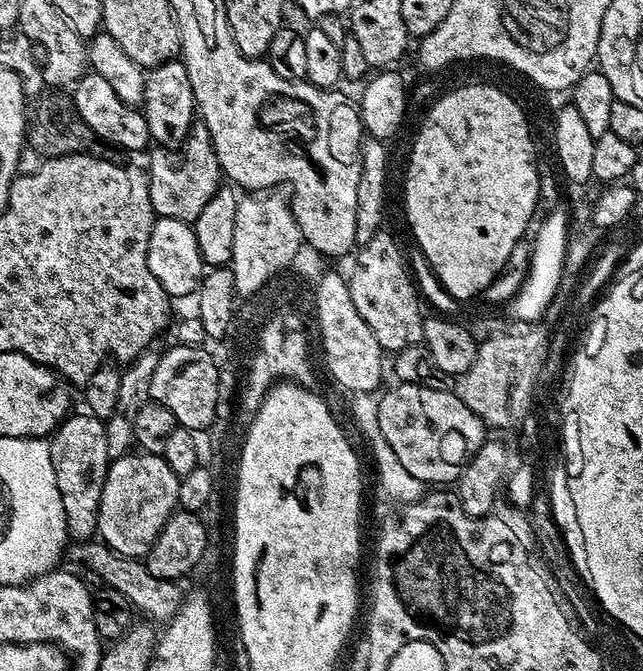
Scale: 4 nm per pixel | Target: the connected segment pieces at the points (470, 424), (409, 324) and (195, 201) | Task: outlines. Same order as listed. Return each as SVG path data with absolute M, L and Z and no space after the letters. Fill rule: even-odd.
M399 382L393 385L388 393L380 396L378 426L382 430L382 438L390 442L390 450L394 450L398 462L402 462L402 466L406 466L406 470L410 470L410 474L414 474L414 478L418 478L425 486L448 486L459 480L470 458L474 458L476 451L484 445L486 425L455 391L439 392L426 386Z
M381 230L373 234L370 242L359 245L355 249L356 261L352 264L352 273L347 273L346 279L350 290L350 299L358 314L362 314L362 322L374 330L374 338L378 338L378 346L385 353L395 354L401 352L406 346L424 343L425 313L420 313L420 300L416 297L416 288L408 277L408 268L404 265L404 256L396 245L396 240L387 230Z
M199 122L193 123L192 128L188 131L188 137L184 139L183 144L180 145L175 154L162 147L157 147L155 151L156 153L149 158L148 164L146 163L148 185L150 186L150 202L153 210L156 212L157 217L169 216L174 219L195 222L198 214L202 214L202 206L206 206L206 202L210 198L214 198L215 192L222 186L222 173L218 162L218 154L214 154L214 146L210 142L210 134L206 130L206 126Z

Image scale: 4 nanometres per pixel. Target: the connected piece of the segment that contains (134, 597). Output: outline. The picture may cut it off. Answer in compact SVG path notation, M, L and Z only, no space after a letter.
M91 540L71 543L67 547L66 556L67 559L69 556L74 562L82 562L86 564L96 575L100 576L100 582L103 585L118 590L120 594L125 594L127 600L131 602L135 611L138 611L139 613L141 611L144 613L141 615L147 616L155 623L161 622L162 624L171 620L173 614L180 608L180 604L184 599L184 593L181 592L181 585L179 583L176 583L173 580L155 578L154 575L149 573L147 565L143 561L140 561L135 557L118 557L108 545L104 544L103 541Z

